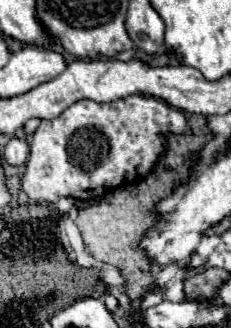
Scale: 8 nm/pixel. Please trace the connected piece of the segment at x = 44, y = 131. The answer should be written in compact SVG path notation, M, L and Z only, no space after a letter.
M129 95L111 103L81 99L55 119L43 119L33 133L21 189L31 203L57 203L61 197L95 199L145 177L165 153L165 135L191 133L181 111L151 95Z

